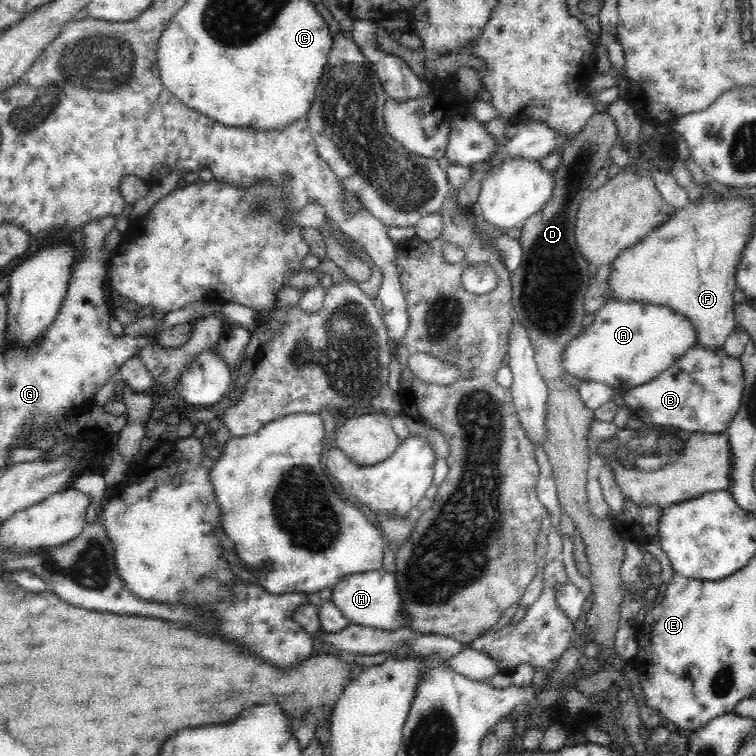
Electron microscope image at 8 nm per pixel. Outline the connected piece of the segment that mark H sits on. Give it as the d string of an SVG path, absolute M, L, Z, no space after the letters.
M385 569L366 570L366 572L354 572L340 578L332 586L330 600L338 607L340 613L348 619L349 623L362 626L382 628L384 630L402 629L406 622L406 615L402 613L402 600L396 589L394 574Z

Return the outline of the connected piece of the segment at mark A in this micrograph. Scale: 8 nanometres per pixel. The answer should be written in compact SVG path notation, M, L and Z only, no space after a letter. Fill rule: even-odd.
M610 297L595 312L594 321L583 328L574 340L568 342L560 357L565 376L569 374L579 378L582 383L602 383L625 393L631 388L653 381L694 346L697 346L697 334L692 322L683 314L672 310L672 307L642 300L616 300Z

